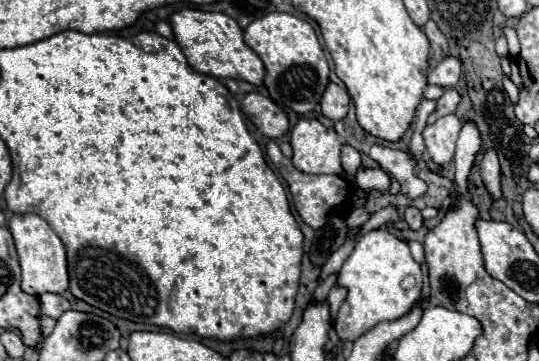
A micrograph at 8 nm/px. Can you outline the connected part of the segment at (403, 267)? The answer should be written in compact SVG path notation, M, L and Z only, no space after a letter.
M376 229L356 241L350 257L338 271L336 285L344 287L348 293L340 305L334 329L342 341L356 341L378 321L400 319L412 309L422 293L422 271L412 259L406 241L388 231Z

